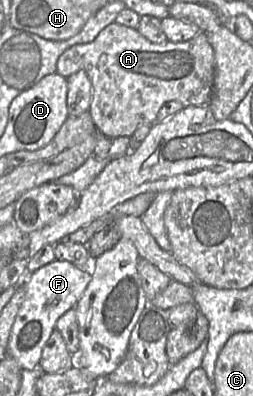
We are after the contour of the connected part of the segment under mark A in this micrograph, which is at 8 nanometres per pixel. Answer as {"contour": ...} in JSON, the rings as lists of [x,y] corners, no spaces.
{"contour":[[[114,22],[105,27],[94,41],[74,45],[58,58],[57,72],[65,78],[80,70],[87,73],[92,83],[89,111],[97,131],[111,139],[131,137],[141,125],[156,123],[159,110],[167,102],[179,101],[184,107],[208,106],[215,75],[214,50],[204,32],[185,42],[155,44],[143,37],[137,29]]]}

